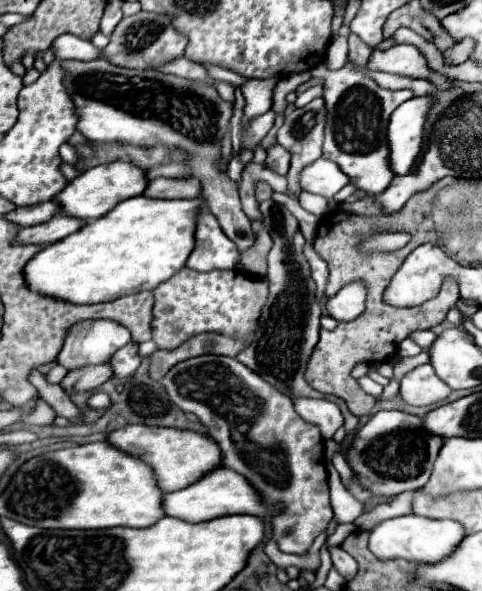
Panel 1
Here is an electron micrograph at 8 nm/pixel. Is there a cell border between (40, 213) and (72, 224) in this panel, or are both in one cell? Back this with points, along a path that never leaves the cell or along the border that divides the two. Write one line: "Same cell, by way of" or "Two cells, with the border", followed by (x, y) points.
Two cells, with the border (21, 227), (43, 224), (44, 222), (50, 221), (55, 215), (57, 215), (57, 213), (59, 213)

